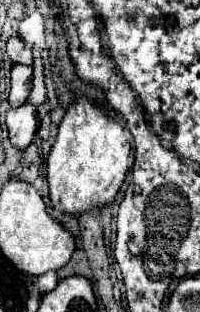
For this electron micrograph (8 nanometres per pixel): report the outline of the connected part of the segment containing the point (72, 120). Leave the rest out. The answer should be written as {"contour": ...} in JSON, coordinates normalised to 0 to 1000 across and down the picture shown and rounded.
{"contour":[[[400,308],[330,359],[290,404],[280,462],[240,500],[240,603],[250,654],[350,692],[440,673],[500,673],[570,654],[600,596],[650,538],[650,429],[580,391],[570,359],[510,353],[470,321]]]}

